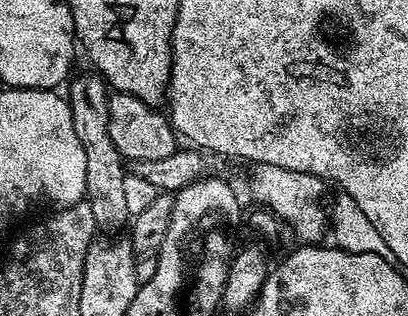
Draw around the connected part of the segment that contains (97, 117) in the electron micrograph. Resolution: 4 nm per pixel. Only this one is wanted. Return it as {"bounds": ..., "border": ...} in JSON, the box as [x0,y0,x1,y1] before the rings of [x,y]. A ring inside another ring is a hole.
{"bounds":[66,74,130,233],"border":[[[99,74],[80,75],[76,80],[73,78],[67,84],[66,98],[68,100],[68,108],[70,109],[70,117],[74,121],[74,133],[78,133],[78,142],[82,145],[82,153],[86,153],[86,206],[94,209],[94,221],[101,228],[104,227],[105,232],[116,233],[119,227],[127,228],[130,223],[128,214],[128,206],[126,205],[126,160],[123,155],[118,153],[118,149],[114,145],[113,138],[110,137],[110,129],[108,128],[108,96],[110,88]]]}

